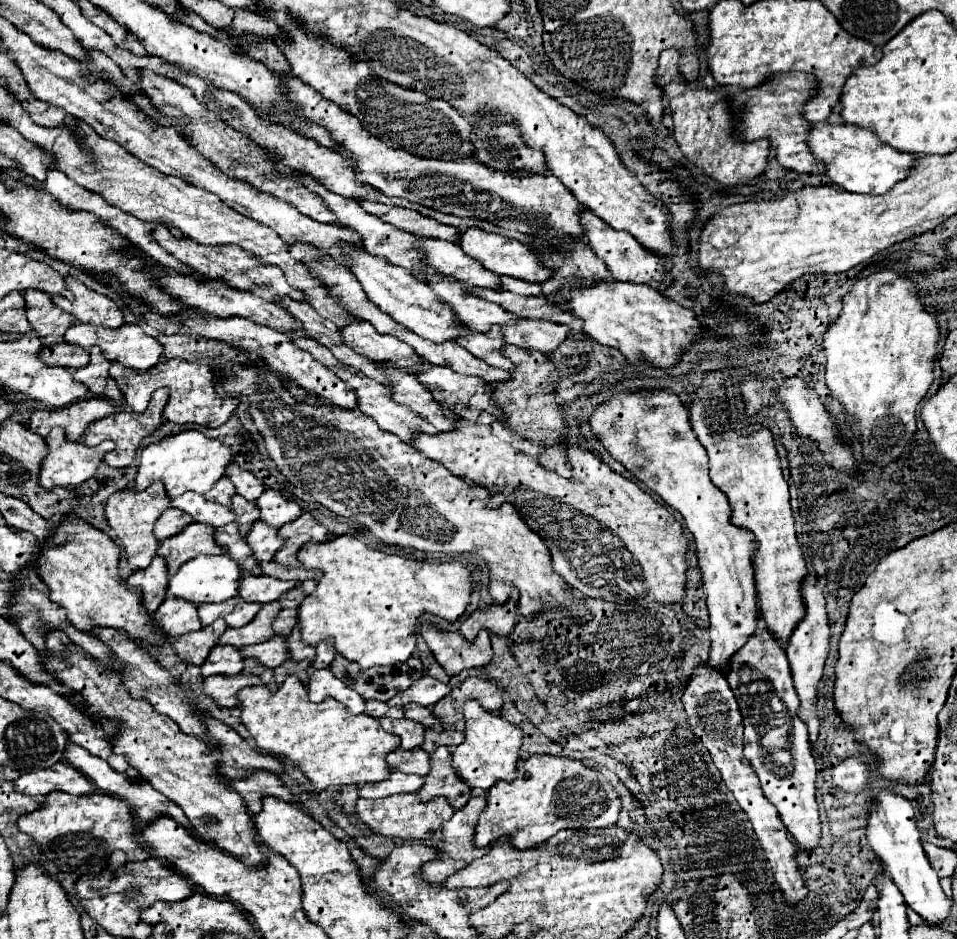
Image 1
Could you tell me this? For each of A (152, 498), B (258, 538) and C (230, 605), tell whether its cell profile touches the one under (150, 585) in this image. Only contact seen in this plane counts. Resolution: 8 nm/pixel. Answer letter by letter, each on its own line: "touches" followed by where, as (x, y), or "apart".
A: touches (147, 565)
B: apart
C: apart

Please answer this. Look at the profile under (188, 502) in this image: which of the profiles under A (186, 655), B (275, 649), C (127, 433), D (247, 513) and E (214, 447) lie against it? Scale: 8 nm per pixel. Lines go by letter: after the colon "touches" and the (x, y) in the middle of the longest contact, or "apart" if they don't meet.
A: apart
B: apart
C: apart
D: touches (233, 512)
E: touches (186, 492)

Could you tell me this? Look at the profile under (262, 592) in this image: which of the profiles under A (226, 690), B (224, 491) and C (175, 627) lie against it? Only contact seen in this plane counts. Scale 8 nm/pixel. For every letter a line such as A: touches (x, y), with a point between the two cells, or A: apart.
A: apart
B: apart
C: apart

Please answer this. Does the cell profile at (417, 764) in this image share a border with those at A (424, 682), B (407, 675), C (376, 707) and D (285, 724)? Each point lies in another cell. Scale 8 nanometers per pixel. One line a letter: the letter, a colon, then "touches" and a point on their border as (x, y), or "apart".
A: apart
B: apart
C: apart
D: touches (387, 754)

